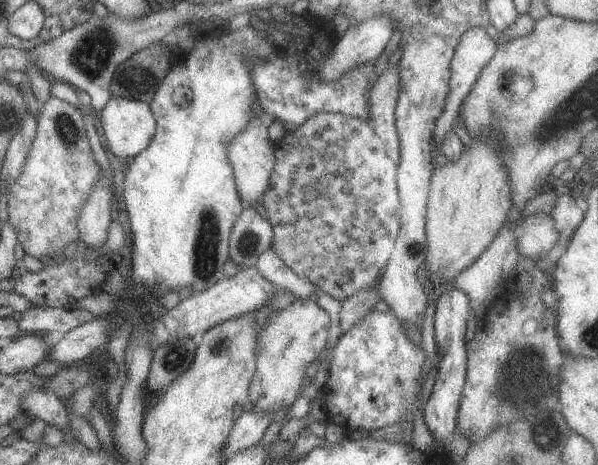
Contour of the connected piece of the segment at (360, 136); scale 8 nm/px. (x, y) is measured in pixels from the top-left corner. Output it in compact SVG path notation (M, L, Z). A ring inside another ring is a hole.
M320 112L309 117L300 124L295 133L283 142L275 144L274 163L271 174L269 175L269 186L262 194L260 204L264 207L267 222L271 225L272 237L271 252L288 268L296 277L310 282L321 292L330 295L333 299L341 302L354 292L366 289L376 282L380 272L383 272L384 262L389 259L384 258L384 250L390 250L392 253L395 237L397 236L399 226L400 204L397 198L397 188L395 184L395 166L392 166L384 154L380 140L373 132L373 128L368 121L358 121L353 117L346 117L337 113Z

